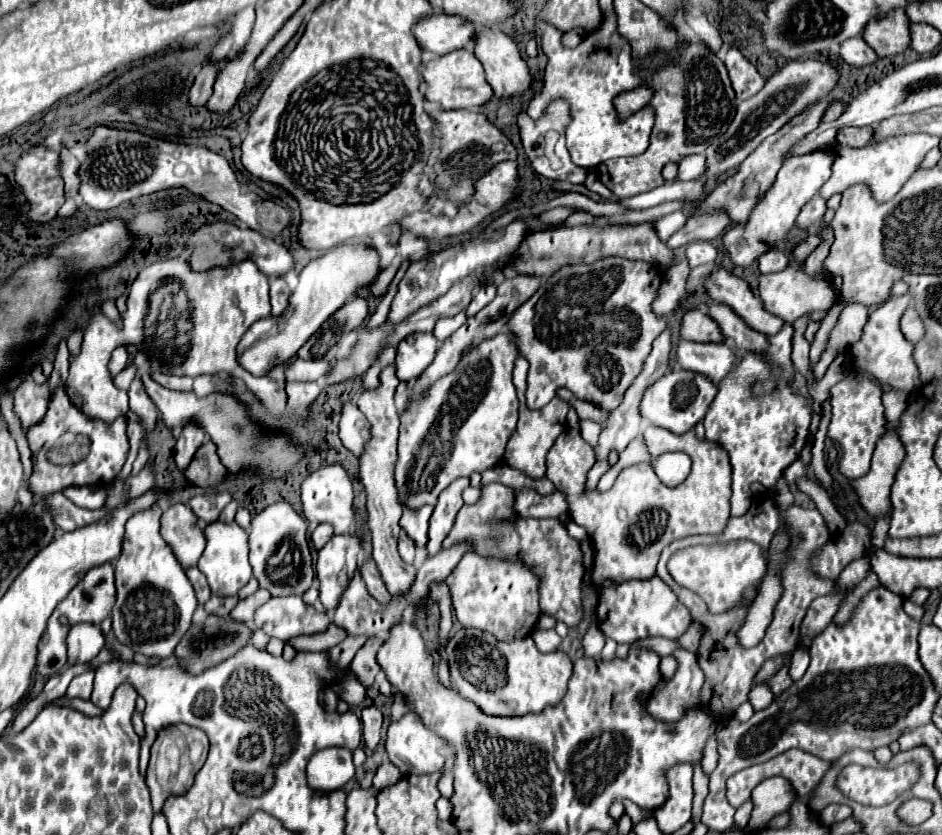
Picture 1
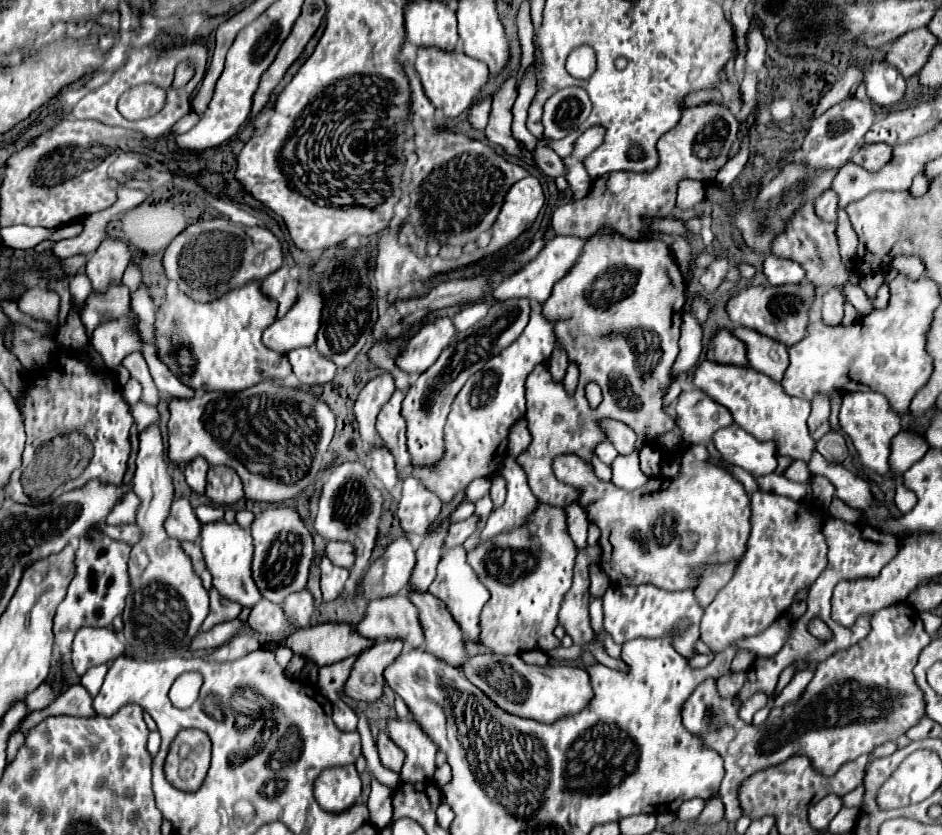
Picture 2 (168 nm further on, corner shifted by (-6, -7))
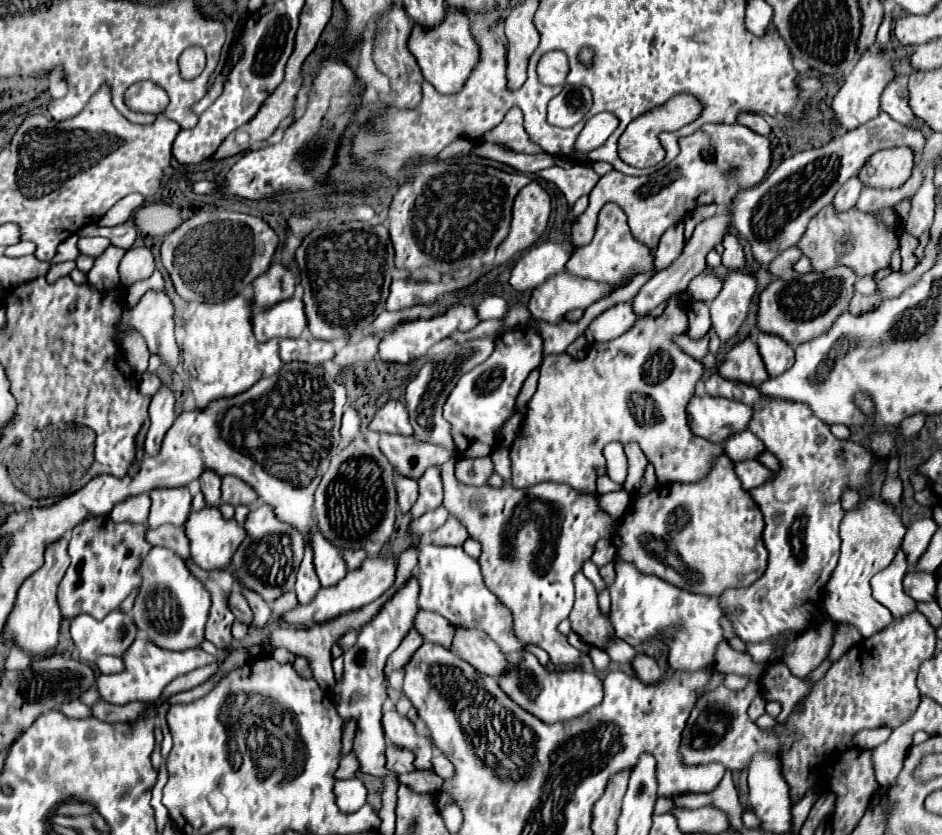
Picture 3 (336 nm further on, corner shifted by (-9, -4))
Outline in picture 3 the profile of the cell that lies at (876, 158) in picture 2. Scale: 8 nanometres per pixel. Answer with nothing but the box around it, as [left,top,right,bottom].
[859,148,913,190]

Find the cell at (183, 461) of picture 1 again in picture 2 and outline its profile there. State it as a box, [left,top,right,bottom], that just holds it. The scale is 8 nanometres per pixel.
[184,457,208,495]

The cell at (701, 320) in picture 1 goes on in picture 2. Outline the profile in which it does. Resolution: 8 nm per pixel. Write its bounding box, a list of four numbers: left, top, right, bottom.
[706,329,748,363]

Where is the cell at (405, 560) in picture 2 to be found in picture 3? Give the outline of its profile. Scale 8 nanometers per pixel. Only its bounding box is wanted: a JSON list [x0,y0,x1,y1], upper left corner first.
[281,558,397,626]

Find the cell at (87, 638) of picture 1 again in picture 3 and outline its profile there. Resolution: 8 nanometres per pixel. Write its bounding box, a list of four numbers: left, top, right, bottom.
[71,610,137,664]

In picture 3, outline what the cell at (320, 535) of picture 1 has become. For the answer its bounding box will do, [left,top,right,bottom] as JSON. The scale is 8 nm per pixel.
[343,550,367,570]

